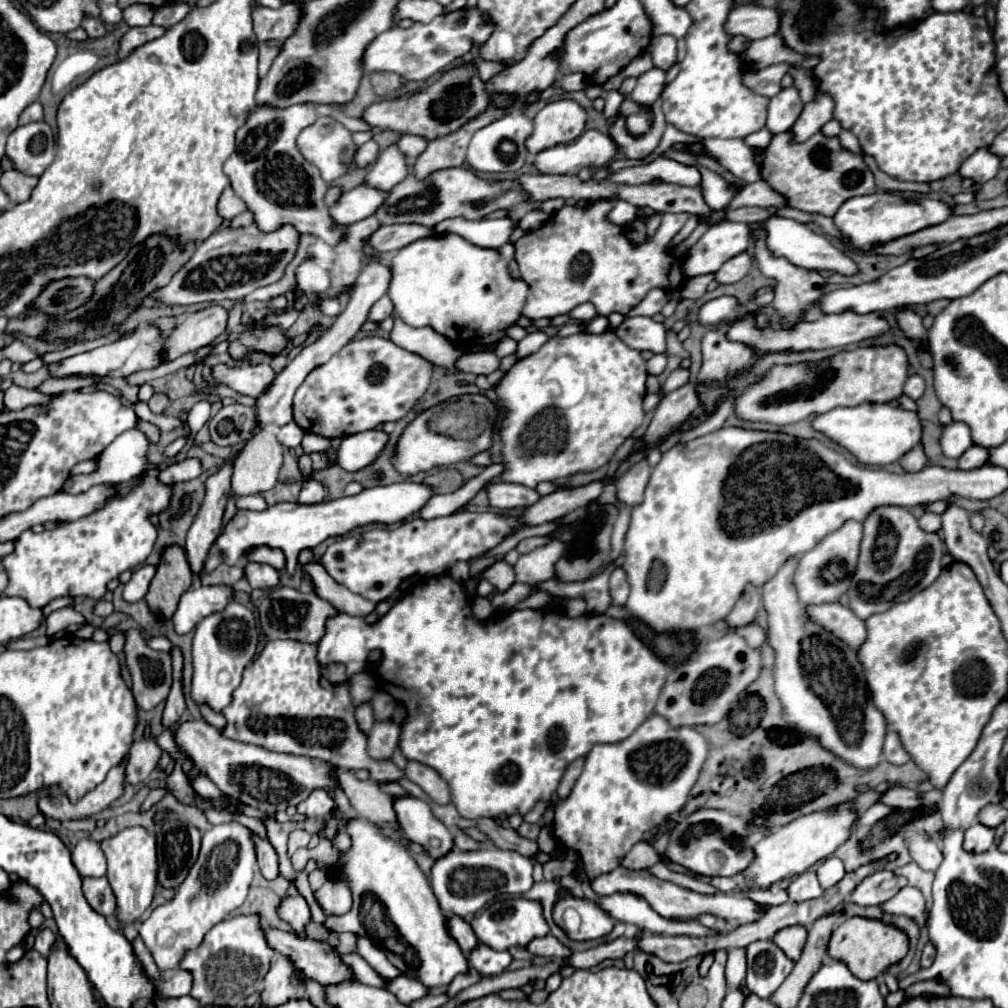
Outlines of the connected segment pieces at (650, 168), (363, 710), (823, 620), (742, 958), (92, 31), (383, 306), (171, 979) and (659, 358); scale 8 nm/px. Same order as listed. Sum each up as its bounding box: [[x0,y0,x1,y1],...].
[[610,154,702,188],[356,704,374,734],[808,602,868,648],[726,948,746,988],[82,18,106,38],[368,296,394,322],[158,970,192,998],[648,354,668,374]]

